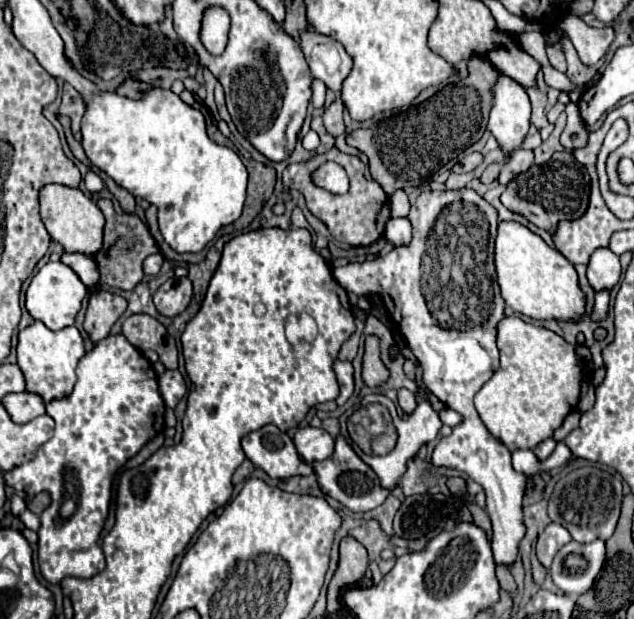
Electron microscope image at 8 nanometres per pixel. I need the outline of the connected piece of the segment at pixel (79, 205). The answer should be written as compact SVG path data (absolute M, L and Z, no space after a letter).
M54 184L44 186L40 190L40 216L52 240L62 244L66 252L80 252L88 258L94 258L100 252L104 238L104 216L96 202L84 196L82 190Z

